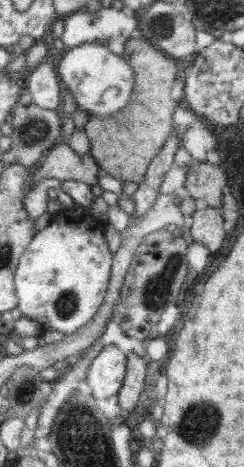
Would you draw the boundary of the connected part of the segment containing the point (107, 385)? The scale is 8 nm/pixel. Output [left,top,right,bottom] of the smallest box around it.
[87,345,126,400]

